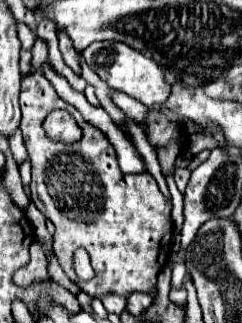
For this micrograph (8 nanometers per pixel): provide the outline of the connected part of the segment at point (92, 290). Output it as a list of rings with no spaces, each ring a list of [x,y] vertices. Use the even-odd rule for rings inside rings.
[[[40,72],[22,80],[20,108],[20,130],[32,162],[34,204],[56,226],[56,258],[62,270],[92,298],[104,298],[108,294],[128,298],[134,292],[150,294],[154,298],[158,294],[156,278],[172,254],[174,234],[170,215],[172,204],[162,196],[156,180],[150,174],[122,174],[114,146],[108,142],[106,134],[88,124],[74,106],[64,102]],[[56,108],[68,110],[82,126],[82,142],[66,146],[46,136],[42,122]],[[78,246],[88,250],[96,274],[88,282],[78,280],[72,268],[72,254]]]

